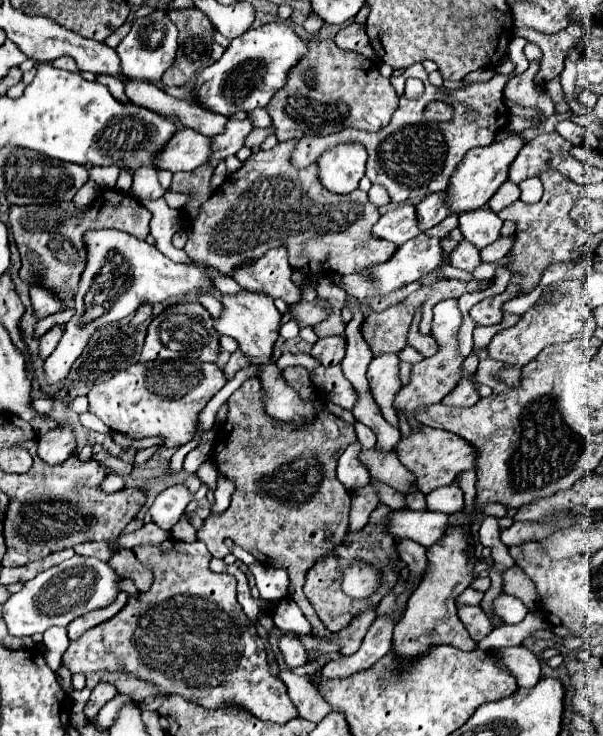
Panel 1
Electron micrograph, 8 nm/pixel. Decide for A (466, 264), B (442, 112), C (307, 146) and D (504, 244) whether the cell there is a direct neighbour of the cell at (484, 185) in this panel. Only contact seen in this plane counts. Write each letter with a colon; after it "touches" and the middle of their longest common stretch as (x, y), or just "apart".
A: apart
B: apart
C: touches (462, 159)
D: apart

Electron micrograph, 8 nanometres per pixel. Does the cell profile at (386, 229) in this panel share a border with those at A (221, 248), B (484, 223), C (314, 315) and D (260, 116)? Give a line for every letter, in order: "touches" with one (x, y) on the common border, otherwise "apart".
A: touches (381, 238)
B: apart
C: apart
D: apart

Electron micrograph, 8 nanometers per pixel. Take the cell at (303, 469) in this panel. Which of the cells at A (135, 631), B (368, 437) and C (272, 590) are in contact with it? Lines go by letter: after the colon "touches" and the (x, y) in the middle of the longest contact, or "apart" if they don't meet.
A: touches (206, 547)
B: touches (355, 432)
C: touches (263, 563)

